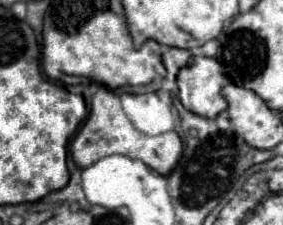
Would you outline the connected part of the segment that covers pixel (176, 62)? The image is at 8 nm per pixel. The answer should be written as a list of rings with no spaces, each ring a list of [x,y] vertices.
[[[175,47],[163,49],[163,65],[167,69],[167,79],[173,81],[175,75],[177,75],[177,71],[187,65],[189,57],[191,57],[191,53],[185,51],[185,49],[175,49]]]

